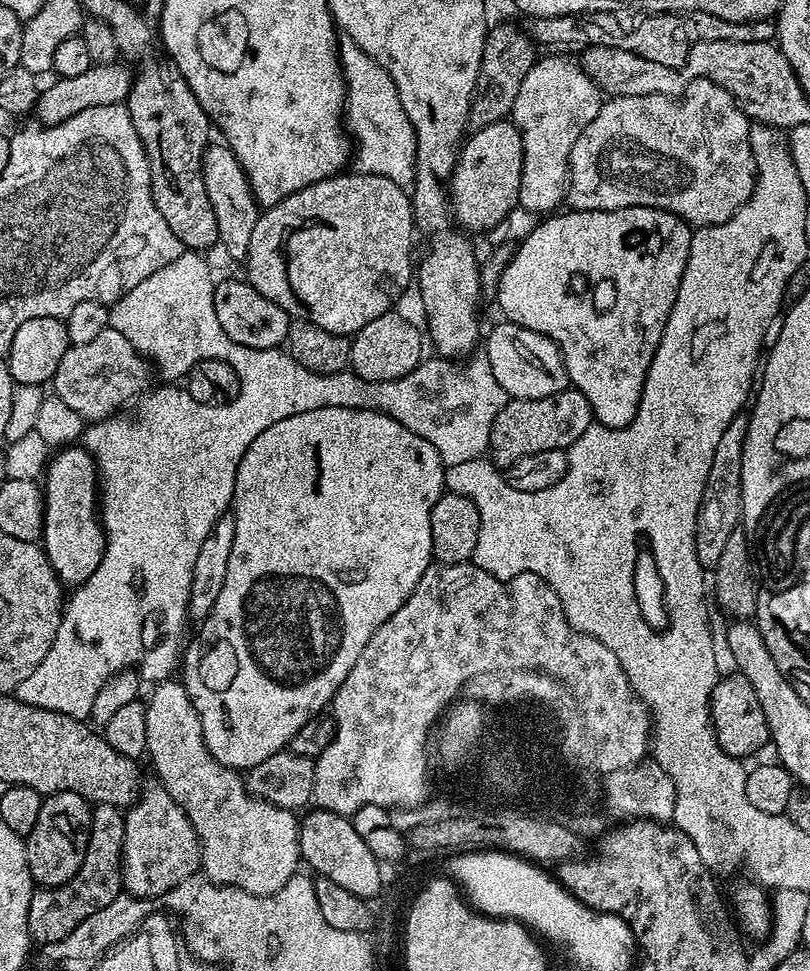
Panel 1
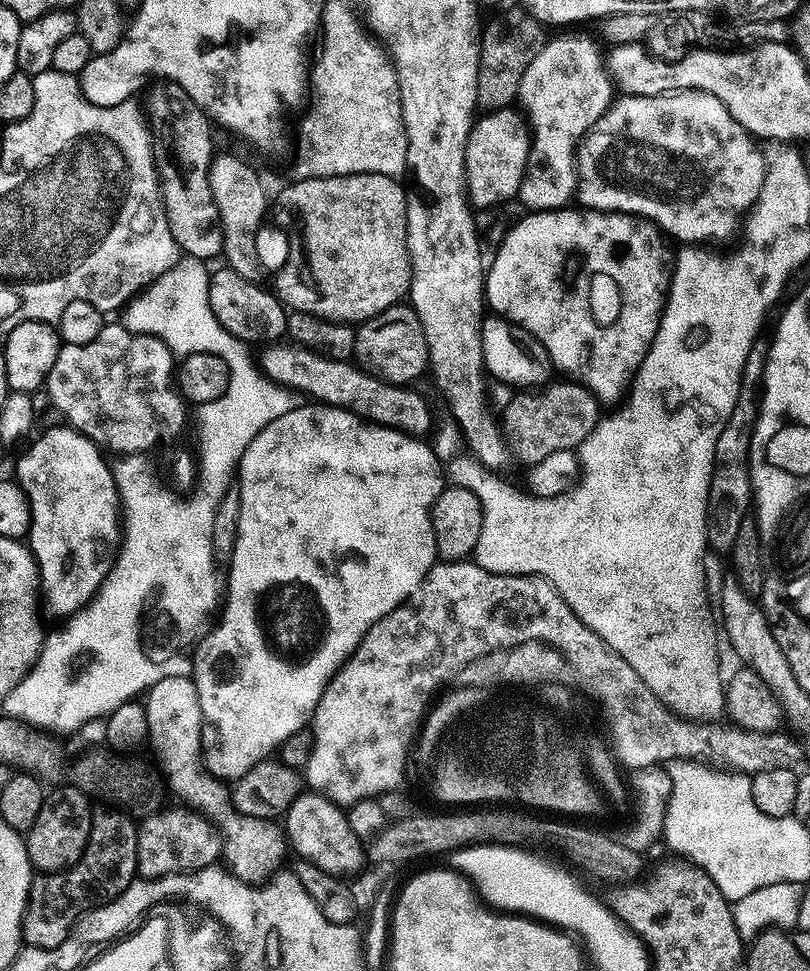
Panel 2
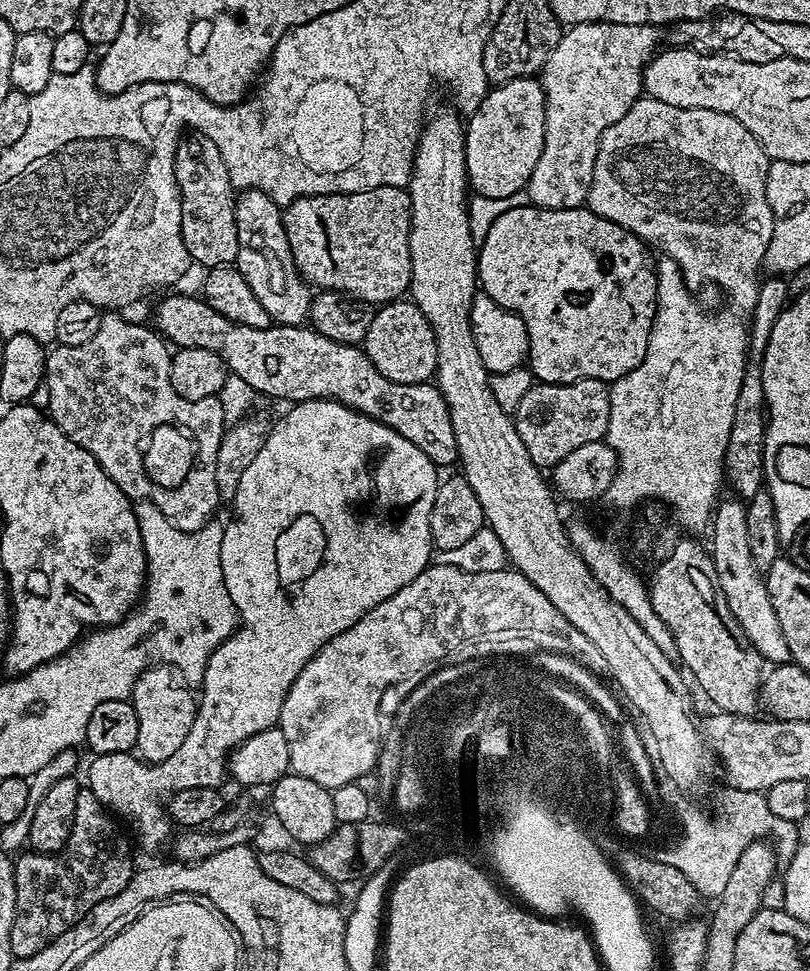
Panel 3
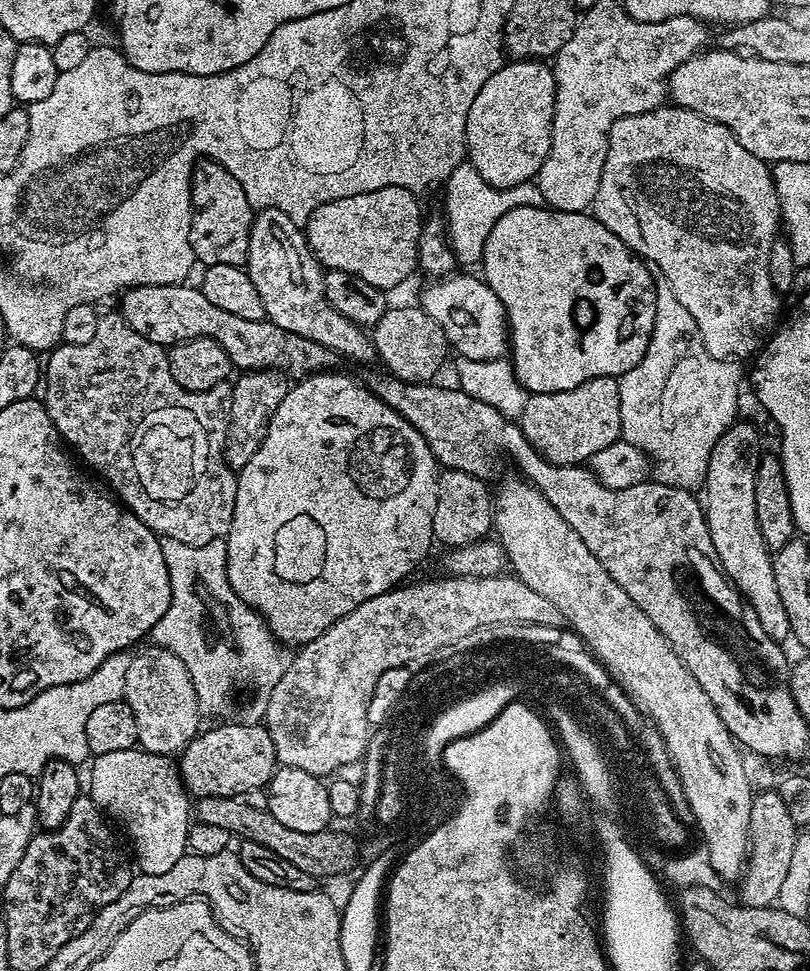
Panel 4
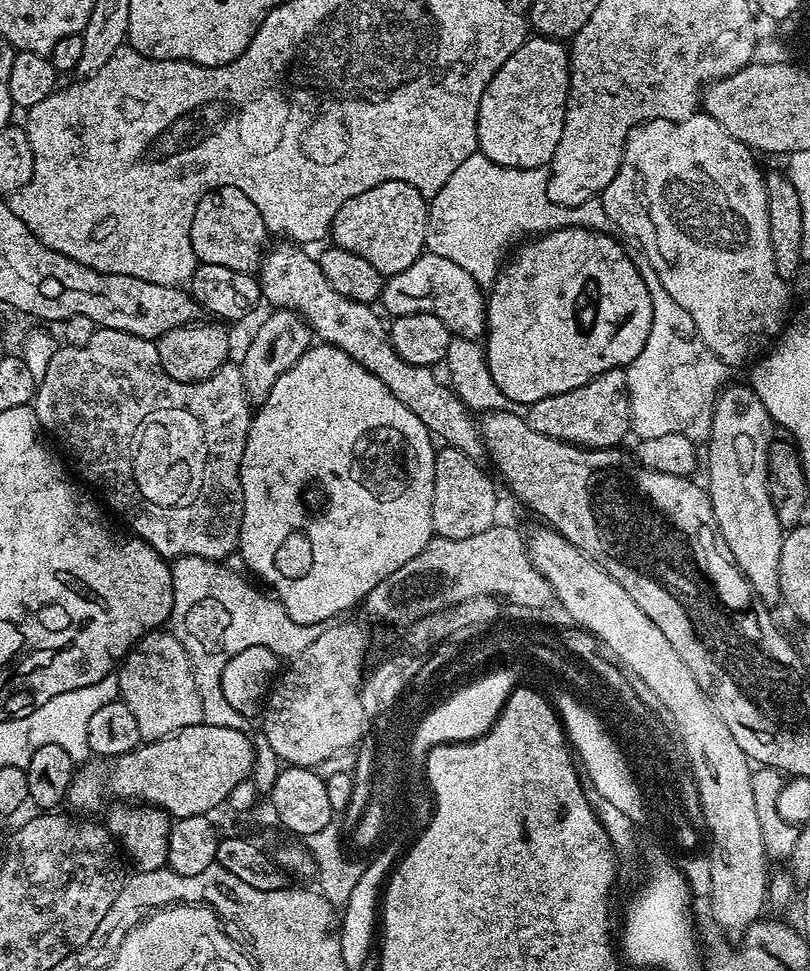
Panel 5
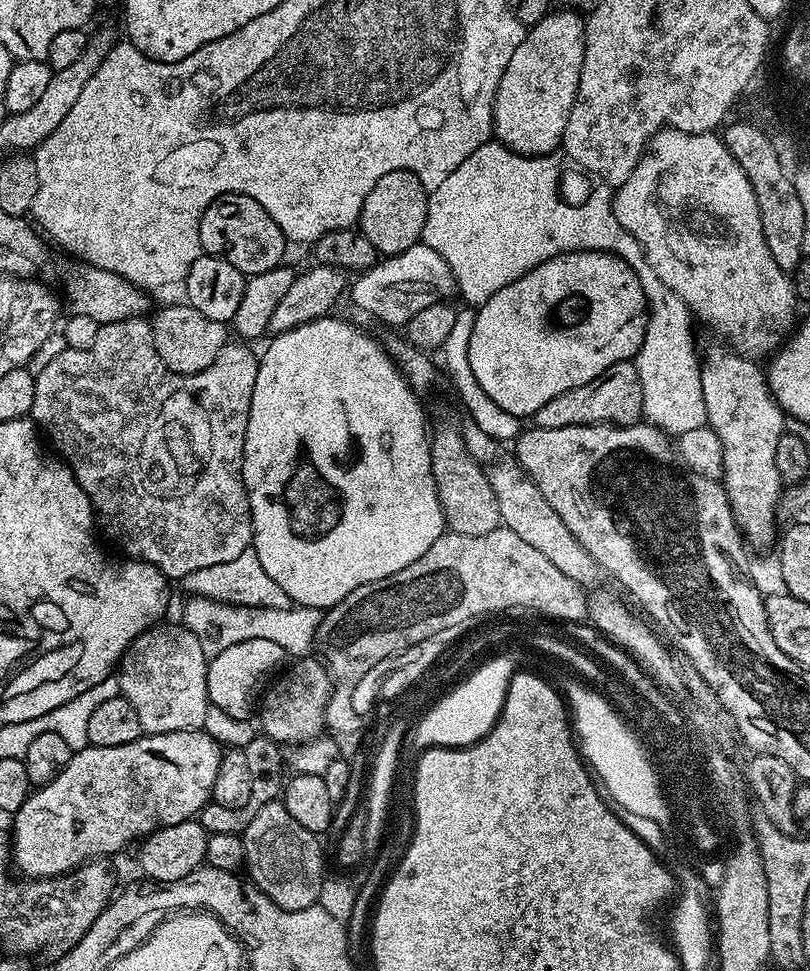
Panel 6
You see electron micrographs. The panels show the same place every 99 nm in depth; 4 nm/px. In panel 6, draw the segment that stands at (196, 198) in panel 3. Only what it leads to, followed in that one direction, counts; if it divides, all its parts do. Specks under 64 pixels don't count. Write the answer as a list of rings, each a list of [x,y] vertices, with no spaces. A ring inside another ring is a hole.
[[[227,192],[206,206],[200,223],[200,246],[203,255],[230,262],[230,266],[246,278],[266,274],[266,270],[274,270],[285,263],[286,241],[278,222],[274,222],[274,218],[270,218],[252,196],[237,192]]]

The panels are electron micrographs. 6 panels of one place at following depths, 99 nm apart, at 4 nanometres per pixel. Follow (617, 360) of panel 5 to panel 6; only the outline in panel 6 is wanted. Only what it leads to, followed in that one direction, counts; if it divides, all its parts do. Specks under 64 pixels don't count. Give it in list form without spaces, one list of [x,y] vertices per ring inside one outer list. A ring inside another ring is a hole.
[[[601,250],[598,252],[562,252],[559,256],[550,258],[546,262],[539,264],[534,270],[530,270],[520,280],[510,282],[510,286],[502,286],[498,294],[494,294],[482,305],[476,308],[476,317],[474,318],[474,330],[470,334],[470,370],[474,370],[474,378],[478,378],[478,386],[486,390],[486,394],[506,414],[518,416],[521,418],[532,418],[550,398],[558,394],[566,394],[566,390],[574,390],[574,386],[586,386],[598,374],[602,374],[610,366],[614,366],[623,360],[632,360],[639,352],[646,326],[648,325],[648,300],[644,296],[642,286],[638,282],[638,274],[625,262],[621,256],[615,256],[612,252]]]

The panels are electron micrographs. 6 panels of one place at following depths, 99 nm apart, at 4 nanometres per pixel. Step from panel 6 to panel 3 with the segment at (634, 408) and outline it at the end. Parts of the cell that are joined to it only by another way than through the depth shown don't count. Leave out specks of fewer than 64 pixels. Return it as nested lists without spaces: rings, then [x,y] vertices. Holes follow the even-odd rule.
[[[575,380],[573,384],[533,383],[522,393],[522,402],[518,402],[514,413],[518,438],[522,438],[522,446],[526,446],[526,454],[542,470],[551,469],[566,454],[578,450],[578,446],[586,446],[586,442],[604,440],[608,434],[610,422],[609,385],[603,380]]]

